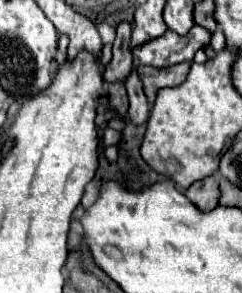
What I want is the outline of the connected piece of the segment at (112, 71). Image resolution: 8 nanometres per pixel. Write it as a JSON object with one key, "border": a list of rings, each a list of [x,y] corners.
{"border":[[[120,23],[116,31],[116,39],[112,45],[112,61],[104,69],[104,81],[116,83],[126,81],[134,67],[134,57],[130,53],[130,23]]]}

